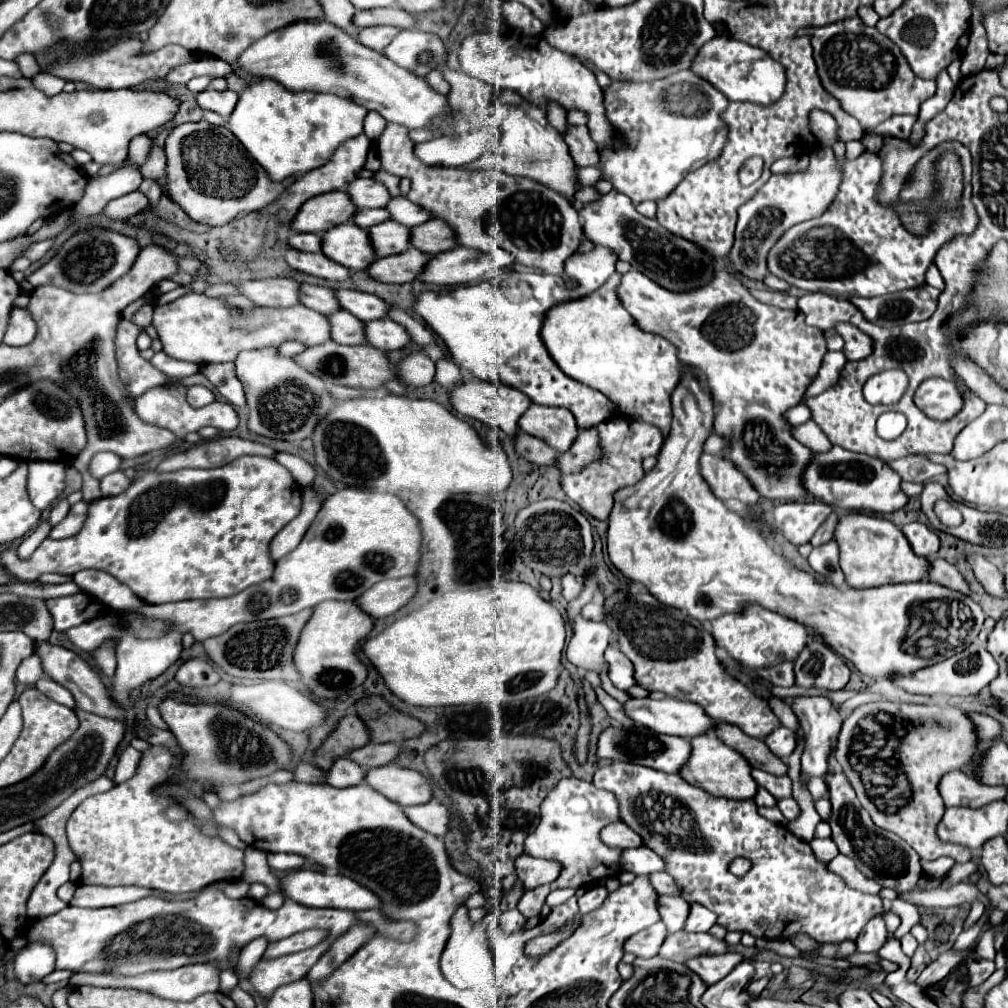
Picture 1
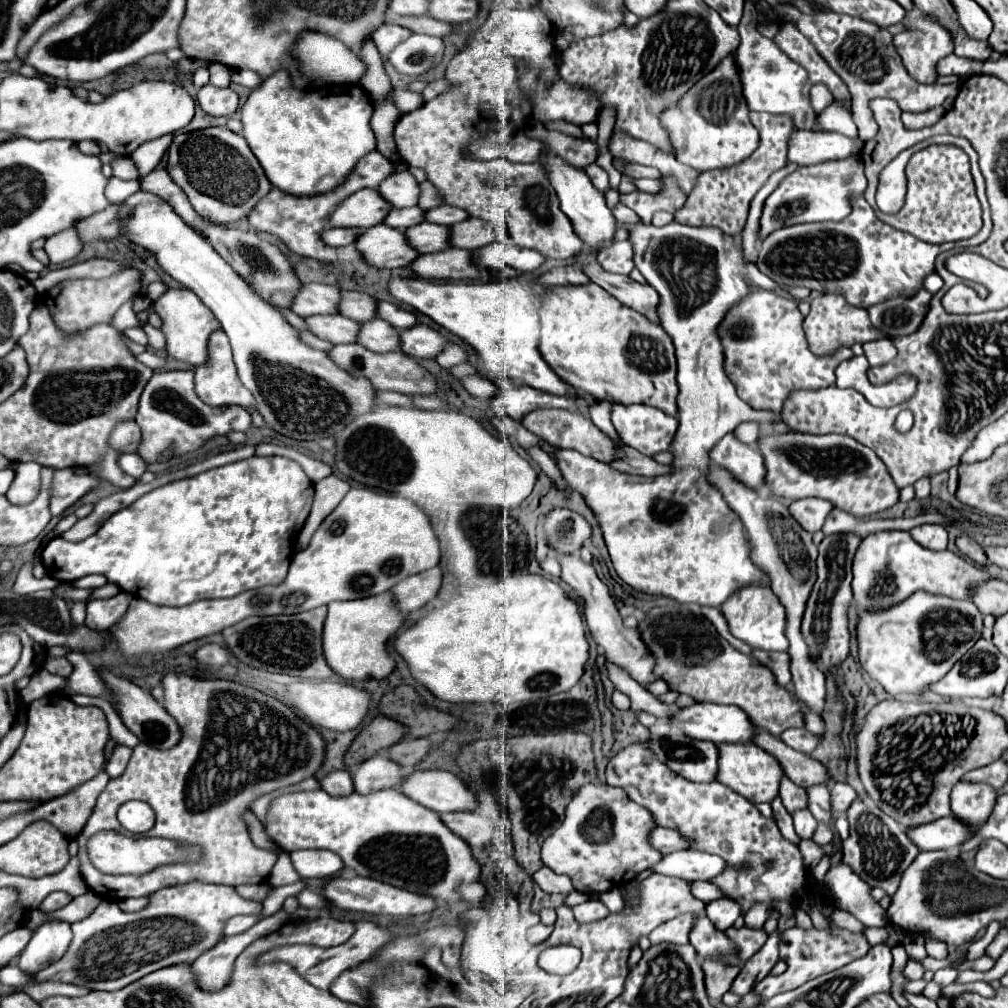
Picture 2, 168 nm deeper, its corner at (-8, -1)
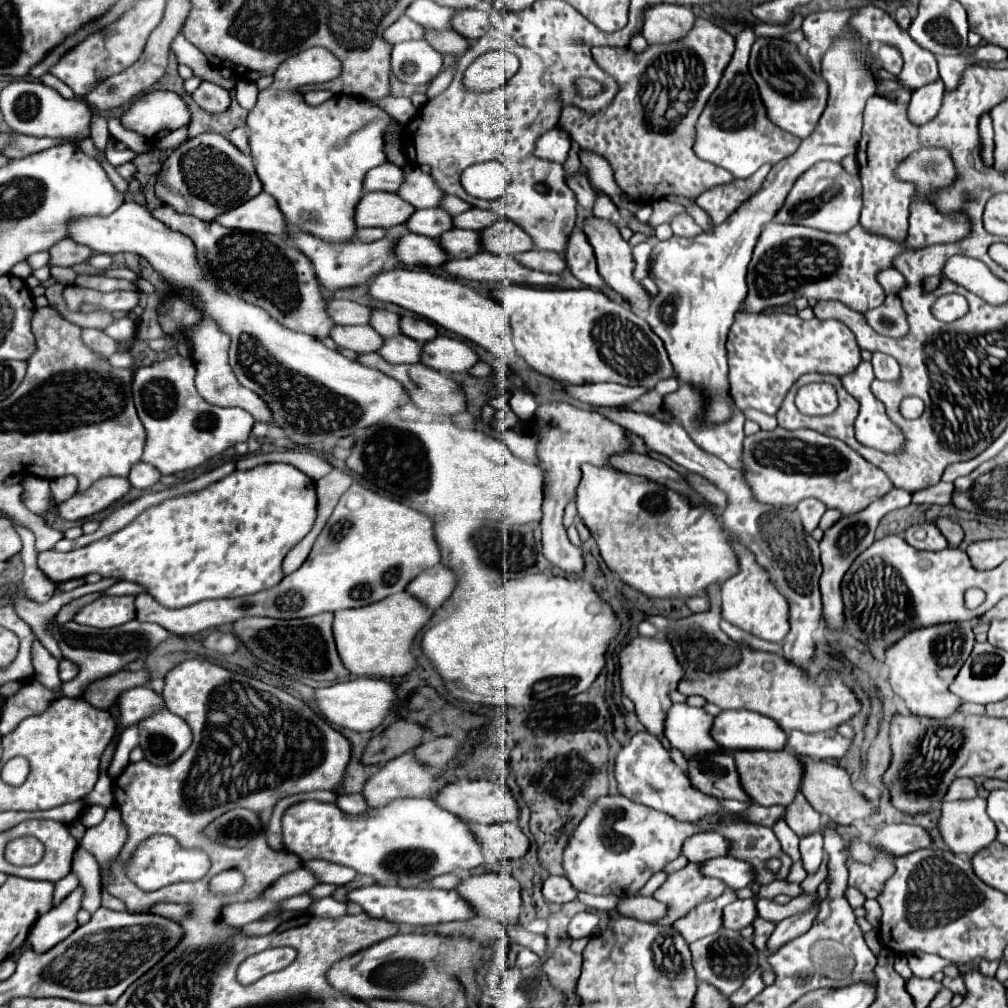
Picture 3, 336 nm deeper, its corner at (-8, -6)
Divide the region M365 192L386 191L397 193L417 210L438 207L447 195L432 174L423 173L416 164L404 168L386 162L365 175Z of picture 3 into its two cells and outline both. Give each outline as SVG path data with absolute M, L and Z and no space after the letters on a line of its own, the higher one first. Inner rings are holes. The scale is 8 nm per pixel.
M386 162L366 173L363 187L365 192L386 191L397 193L404 180L403 168L398 167L395 163Z
M416 164L403 168L405 180L397 194L417 210L438 207L447 195L436 183L432 174L423 173Z

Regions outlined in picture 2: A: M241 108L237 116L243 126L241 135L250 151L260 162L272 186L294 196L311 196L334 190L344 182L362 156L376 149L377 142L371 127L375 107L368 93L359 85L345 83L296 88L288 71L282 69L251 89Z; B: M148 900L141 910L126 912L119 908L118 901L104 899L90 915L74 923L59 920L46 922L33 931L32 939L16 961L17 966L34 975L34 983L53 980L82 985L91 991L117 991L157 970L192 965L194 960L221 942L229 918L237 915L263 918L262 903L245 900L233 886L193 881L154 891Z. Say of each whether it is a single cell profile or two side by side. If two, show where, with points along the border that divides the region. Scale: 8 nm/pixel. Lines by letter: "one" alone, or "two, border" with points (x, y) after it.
A: one
B: two, border (71, 923), (72, 938), (66, 952), (60, 959), (43, 967), (34, 975)

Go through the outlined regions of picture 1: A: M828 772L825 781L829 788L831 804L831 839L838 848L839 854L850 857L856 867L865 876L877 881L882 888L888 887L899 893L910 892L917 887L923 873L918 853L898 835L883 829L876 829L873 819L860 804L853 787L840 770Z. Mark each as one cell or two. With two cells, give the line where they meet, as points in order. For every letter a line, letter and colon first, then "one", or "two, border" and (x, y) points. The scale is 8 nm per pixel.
A: one

